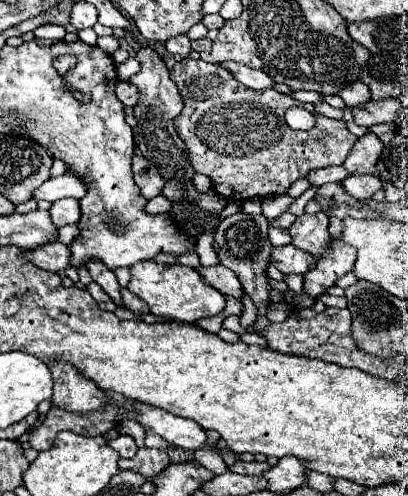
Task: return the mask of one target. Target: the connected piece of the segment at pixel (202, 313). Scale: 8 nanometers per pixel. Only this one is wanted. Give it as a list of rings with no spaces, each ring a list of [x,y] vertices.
[[[140,261],[130,267],[130,283],[128,289],[140,297],[144,303],[148,303],[150,313],[156,317],[180,321],[180,323],[196,323],[204,317],[218,315],[226,299],[222,293],[218,293],[214,287],[206,285],[196,269],[184,267],[184,265],[158,265],[154,261]]]

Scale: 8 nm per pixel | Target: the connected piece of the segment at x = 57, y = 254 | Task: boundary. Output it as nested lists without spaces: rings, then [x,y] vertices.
[[[58,241],[36,251],[28,251],[24,257],[32,261],[36,267],[52,273],[62,273],[70,267],[70,249]]]

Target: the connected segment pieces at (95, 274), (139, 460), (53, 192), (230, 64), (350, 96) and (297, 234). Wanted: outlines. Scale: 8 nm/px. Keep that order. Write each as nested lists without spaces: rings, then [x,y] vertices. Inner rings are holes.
[[[86,263],[86,269],[88,269],[88,273],[92,275],[92,279],[114,299],[114,303],[122,307],[120,285],[118,285],[116,275],[114,275],[108,267],[102,267],[102,263]]]
[[[140,447],[138,453],[134,455],[134,459],[120,459],[118,467],[120,469],[132,469],[142,473],[144,477],[154,477],[158,475],[162,469],[166,469],[170,465],[170,457],[166,451],[160,449],[148,449],[148,447]]]
[[[64,173],[56,179],[48,179],[46,183],[42,183],[42,187],[38,187],[34,191],[34,199],[40,201],[58,201],[64,197],[74,197],[74,199],[82,199],[86,195],[86,185],[80,177],[76,177],[74,173]]]
[[[226,61],[226,63],[220,63],[222,67],[226,67],[234,79],[242,85],[246,85],[248,89],[254,89],[254,91],[260,91],[260,89],[268,89],[268,87],[274,87],[274,81],[264,73],[264,71],[258,71],[258,69],[250,69],[242,63],[234,63],[234,61]]]
[[[354,81],[354,83],[350,83],[350,85],[344,87],[338,95],[344,99],[346,107],[362,105],[362,103],[366,103],[366,101],[370,99],[370,91],[368,91],[368,87],[366,87],[362,81]]]
[[[316,213],[316,215],[300,215],[288,229],[292,235],[292,245],[312,253],[314,257],[320,257],[328,245],[328,215]]]

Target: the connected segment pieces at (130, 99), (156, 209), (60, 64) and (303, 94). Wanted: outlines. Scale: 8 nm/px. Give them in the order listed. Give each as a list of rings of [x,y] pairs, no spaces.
[[[118,81],[114,93],[128,107],[134,107],[138,103],[138,89],[132,83],[128,83],[128,81]]]
[[[158,195],[158,197],[154,197],[154,199],[150,199],[148,201],[148,205],[146,205],[146,211],[148,213],[152,213],[152,215],[156,215],[156,213],[166,213],[166,211],[170,211],[170,199],[166,199],[164,195]]]
[[[70,55],[55,57],[53,60],[53,65],[60,73],[60,75],[66,73],[68,69],[71,69],[73,66],[76,65],[76,63],[77,58]]]
[[[290,91],[290,97],[300,103],[320,103],[322,101],[322,97],[312,91]]]

